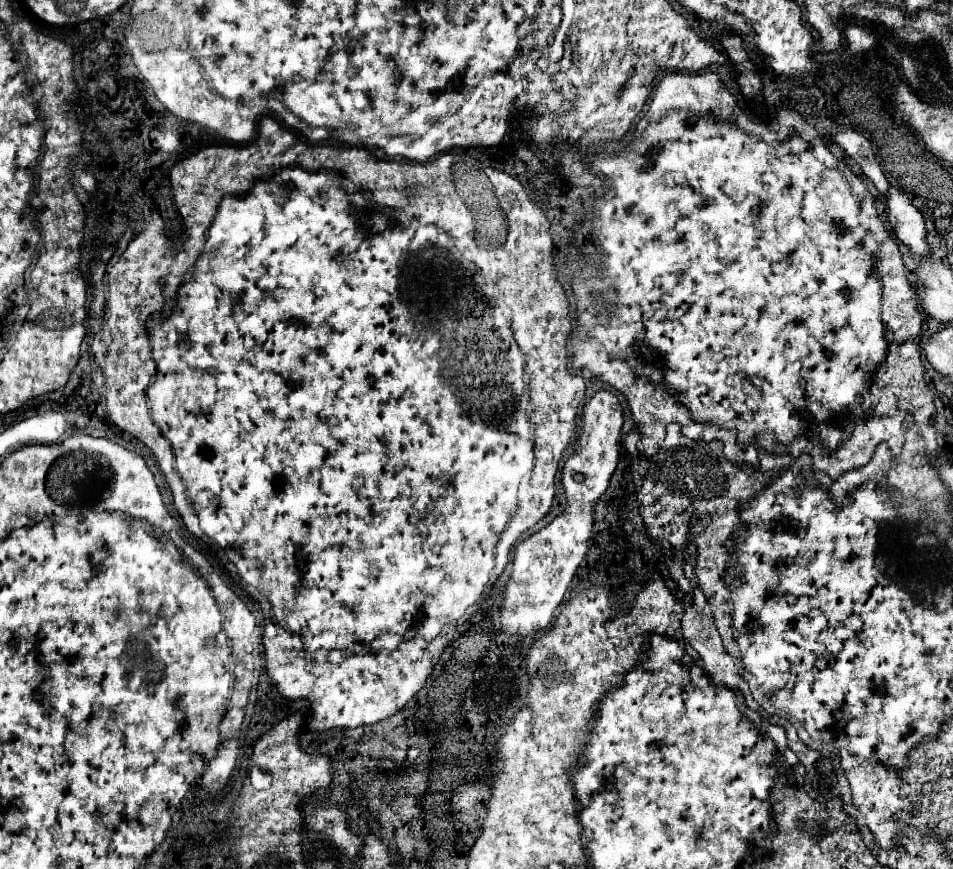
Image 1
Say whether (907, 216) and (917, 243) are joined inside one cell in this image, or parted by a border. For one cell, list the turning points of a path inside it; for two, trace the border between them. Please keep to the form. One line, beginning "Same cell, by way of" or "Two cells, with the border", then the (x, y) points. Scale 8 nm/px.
Same cell, by way of (915, 227)

